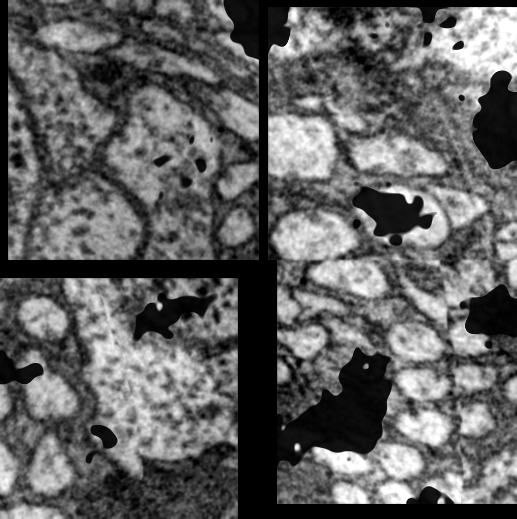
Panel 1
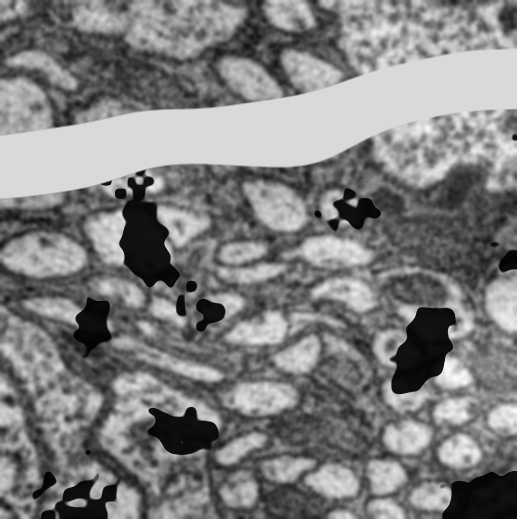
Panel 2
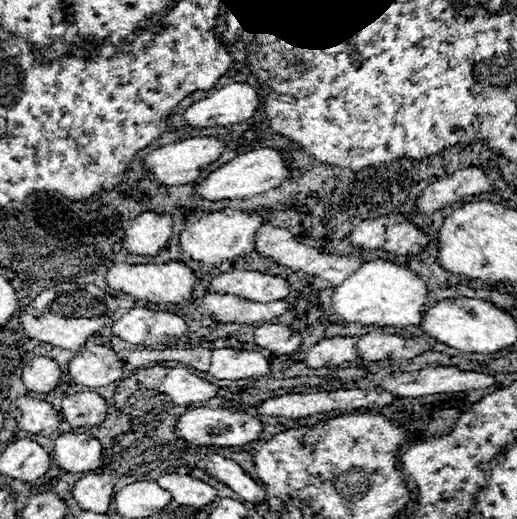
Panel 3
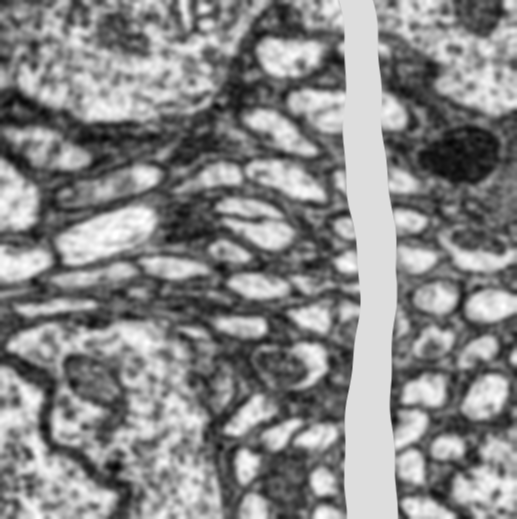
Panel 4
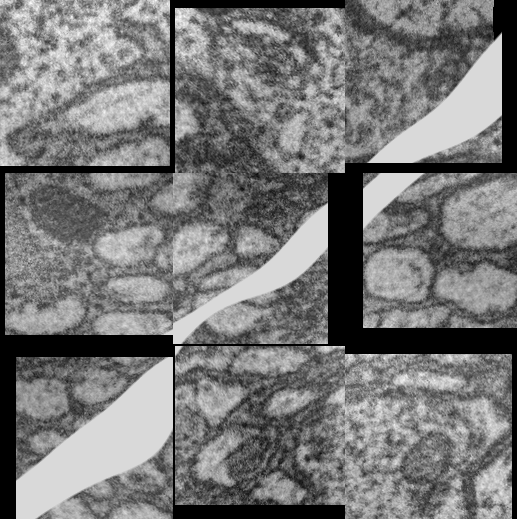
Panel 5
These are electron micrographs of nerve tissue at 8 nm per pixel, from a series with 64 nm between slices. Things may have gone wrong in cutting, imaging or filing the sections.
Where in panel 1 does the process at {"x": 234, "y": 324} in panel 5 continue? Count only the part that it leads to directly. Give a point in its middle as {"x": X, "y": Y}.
{"x": 513, "y": 255}

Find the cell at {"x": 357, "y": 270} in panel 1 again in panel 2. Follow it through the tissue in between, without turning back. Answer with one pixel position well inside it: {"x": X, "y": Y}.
{"x": 353, "y": 293}

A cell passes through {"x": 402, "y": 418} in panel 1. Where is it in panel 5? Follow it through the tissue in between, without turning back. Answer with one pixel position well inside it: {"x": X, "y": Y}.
{"x": 137, "y": 518}

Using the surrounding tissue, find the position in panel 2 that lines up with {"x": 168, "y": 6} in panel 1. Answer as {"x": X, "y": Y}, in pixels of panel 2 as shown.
{"x": 154, "y": 304}

